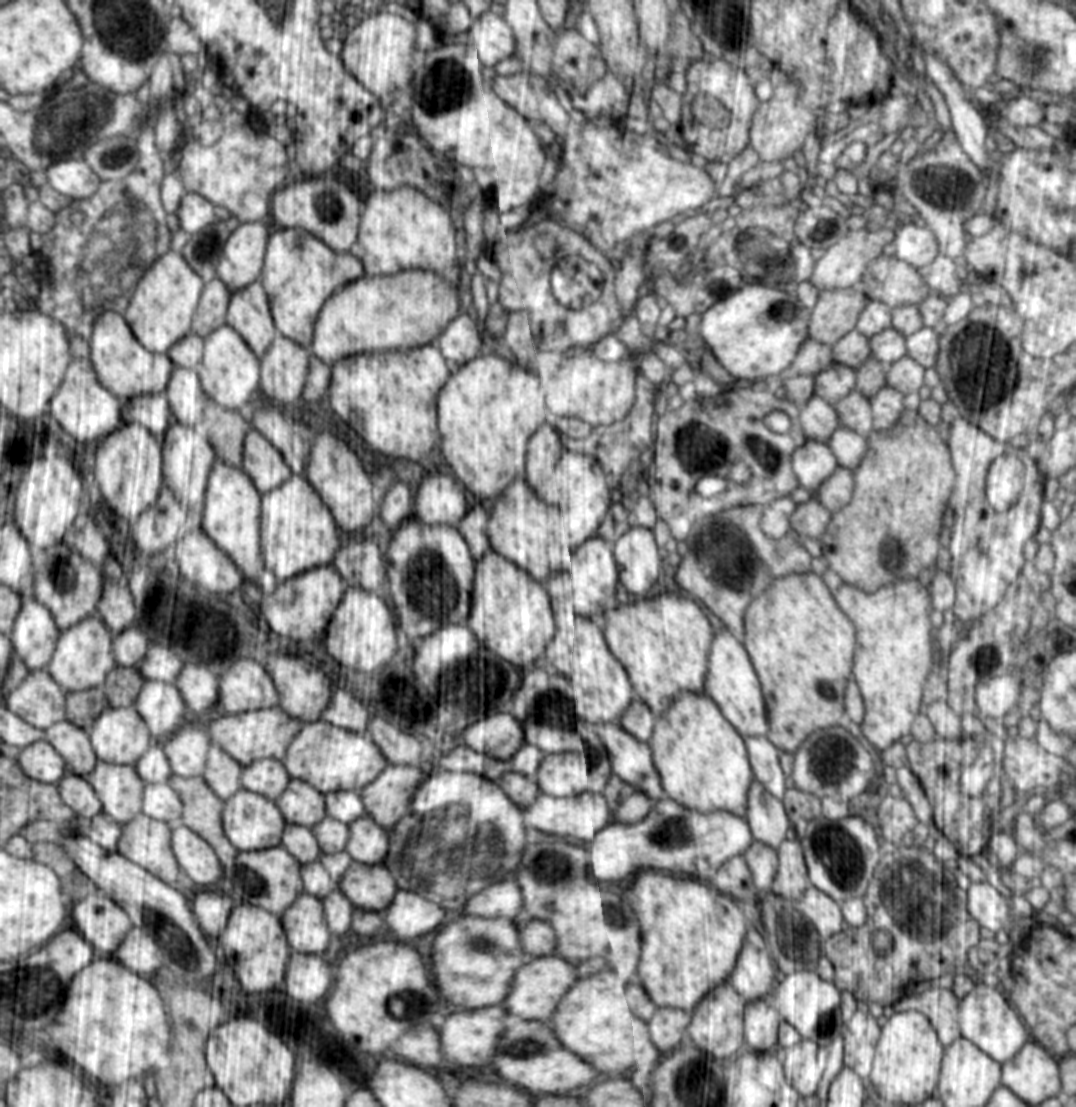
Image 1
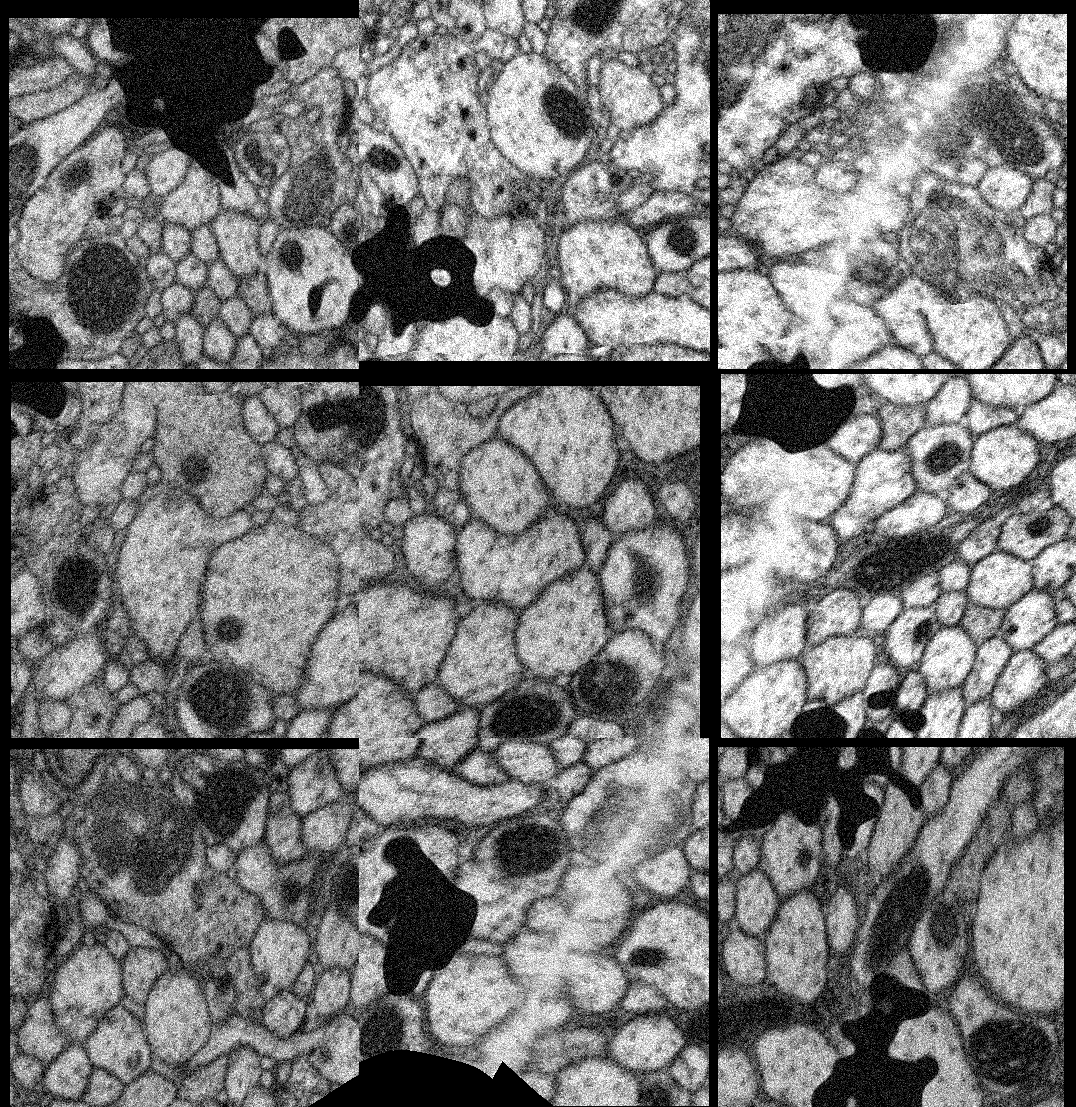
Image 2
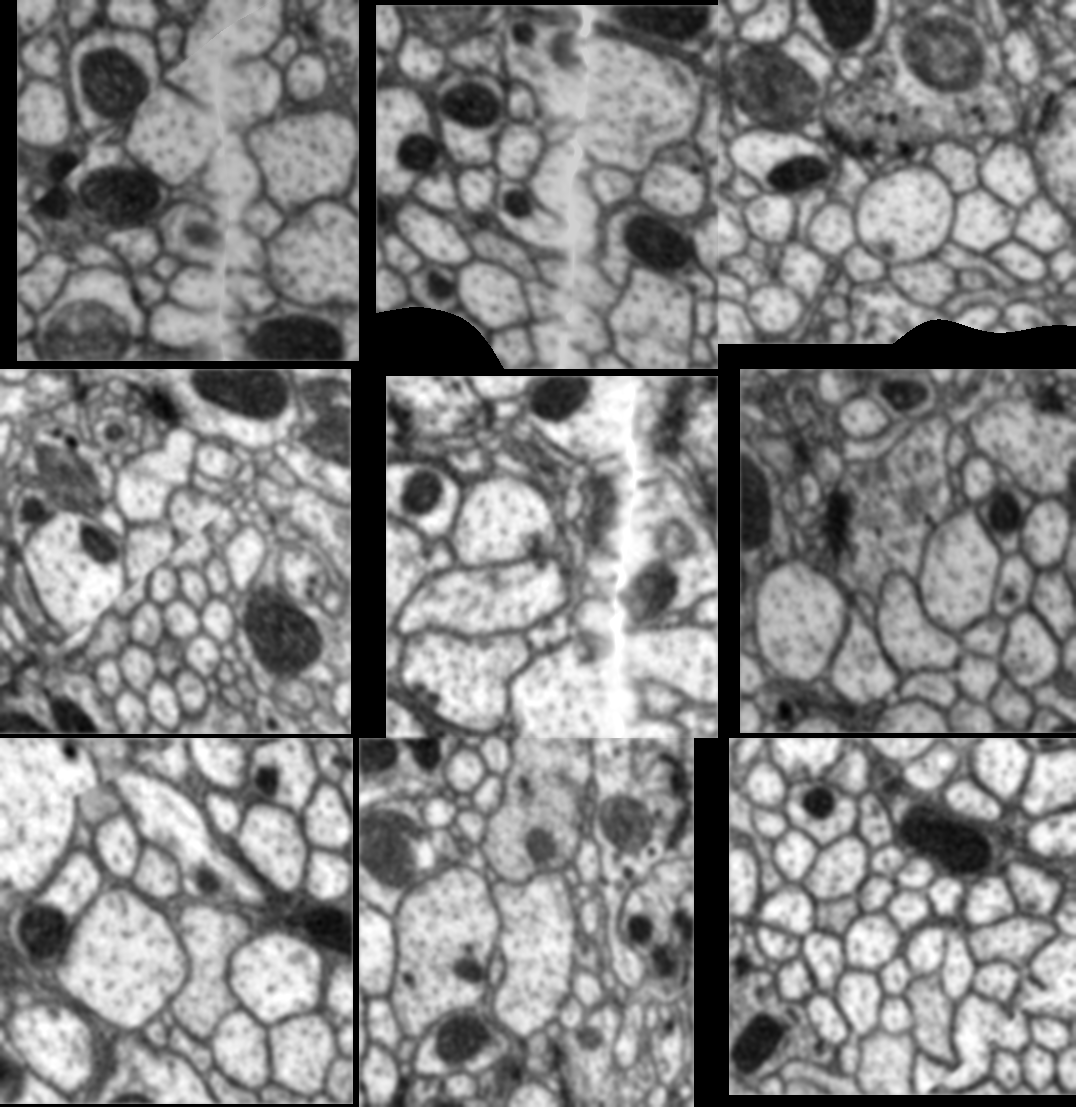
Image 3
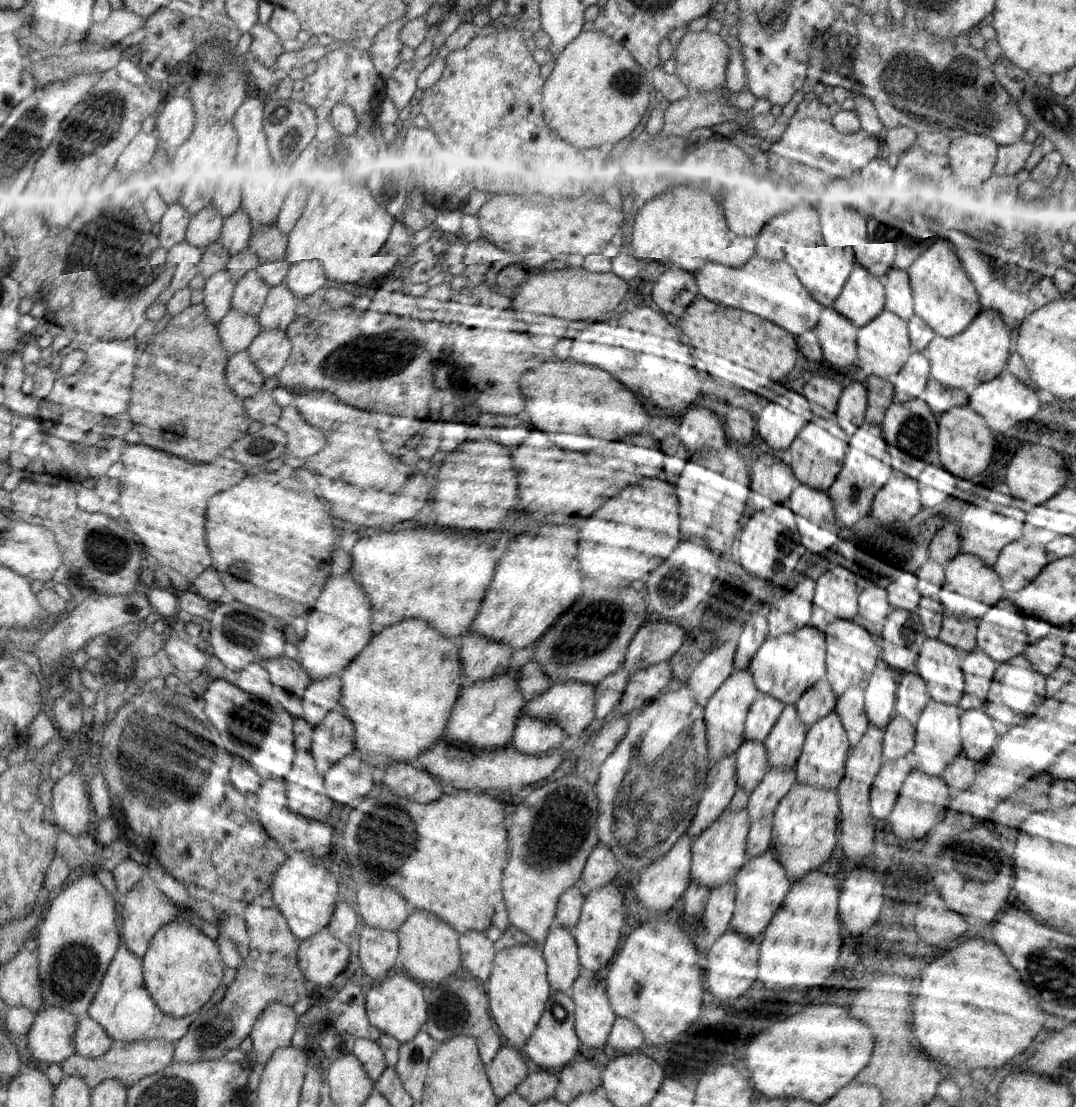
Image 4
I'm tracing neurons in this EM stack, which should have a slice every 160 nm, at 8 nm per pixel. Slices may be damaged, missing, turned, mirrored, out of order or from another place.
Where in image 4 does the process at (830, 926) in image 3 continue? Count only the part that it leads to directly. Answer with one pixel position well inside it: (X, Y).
(958, 632)

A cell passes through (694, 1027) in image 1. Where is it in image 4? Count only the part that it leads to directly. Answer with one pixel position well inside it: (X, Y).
(428, 947)

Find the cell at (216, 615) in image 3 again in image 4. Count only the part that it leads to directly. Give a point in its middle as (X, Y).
(173, 225)

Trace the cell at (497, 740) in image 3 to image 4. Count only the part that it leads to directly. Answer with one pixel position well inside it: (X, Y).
(238, 331)

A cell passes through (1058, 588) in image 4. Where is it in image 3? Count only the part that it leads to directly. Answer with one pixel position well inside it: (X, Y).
(735, 882)

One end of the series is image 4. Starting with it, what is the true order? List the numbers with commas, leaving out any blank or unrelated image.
4, 2, 1, 3

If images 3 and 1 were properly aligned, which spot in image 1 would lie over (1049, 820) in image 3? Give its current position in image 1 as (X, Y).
(287, 579)

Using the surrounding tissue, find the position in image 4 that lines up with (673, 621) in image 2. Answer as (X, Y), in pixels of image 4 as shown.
(736, 525)

